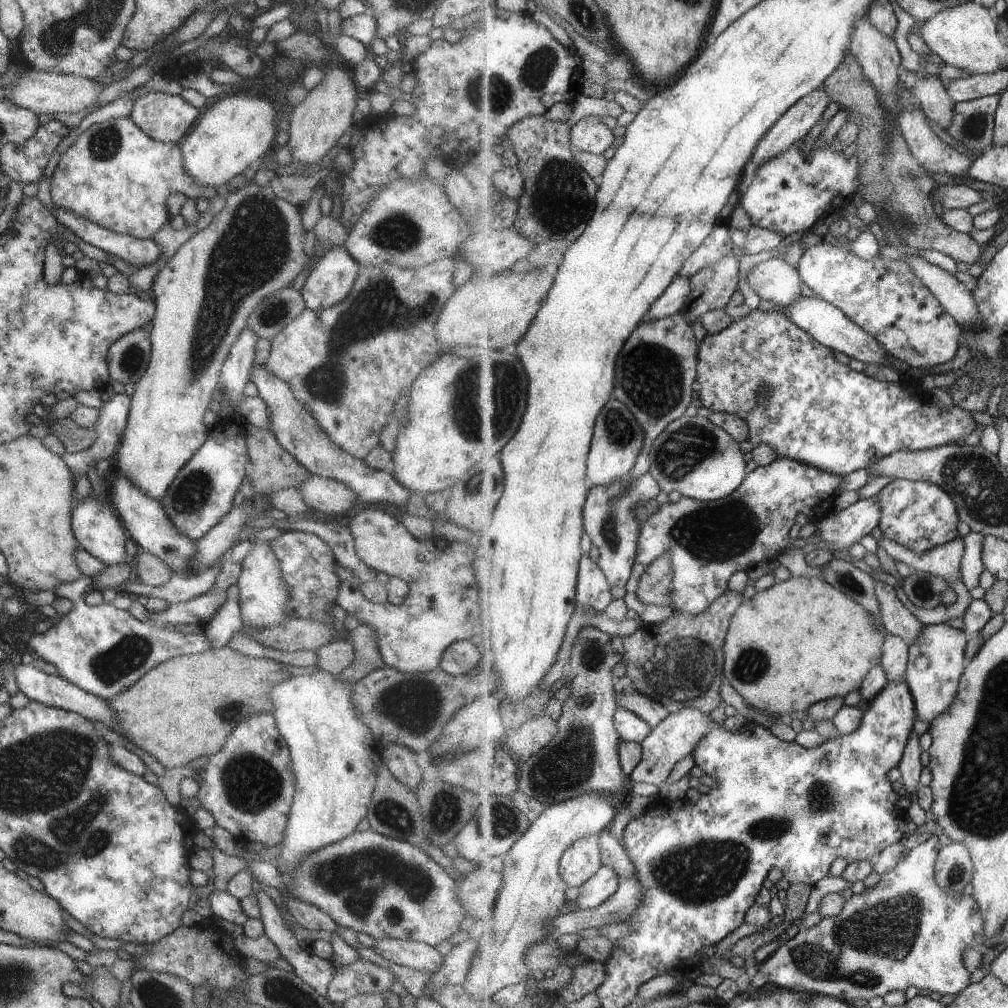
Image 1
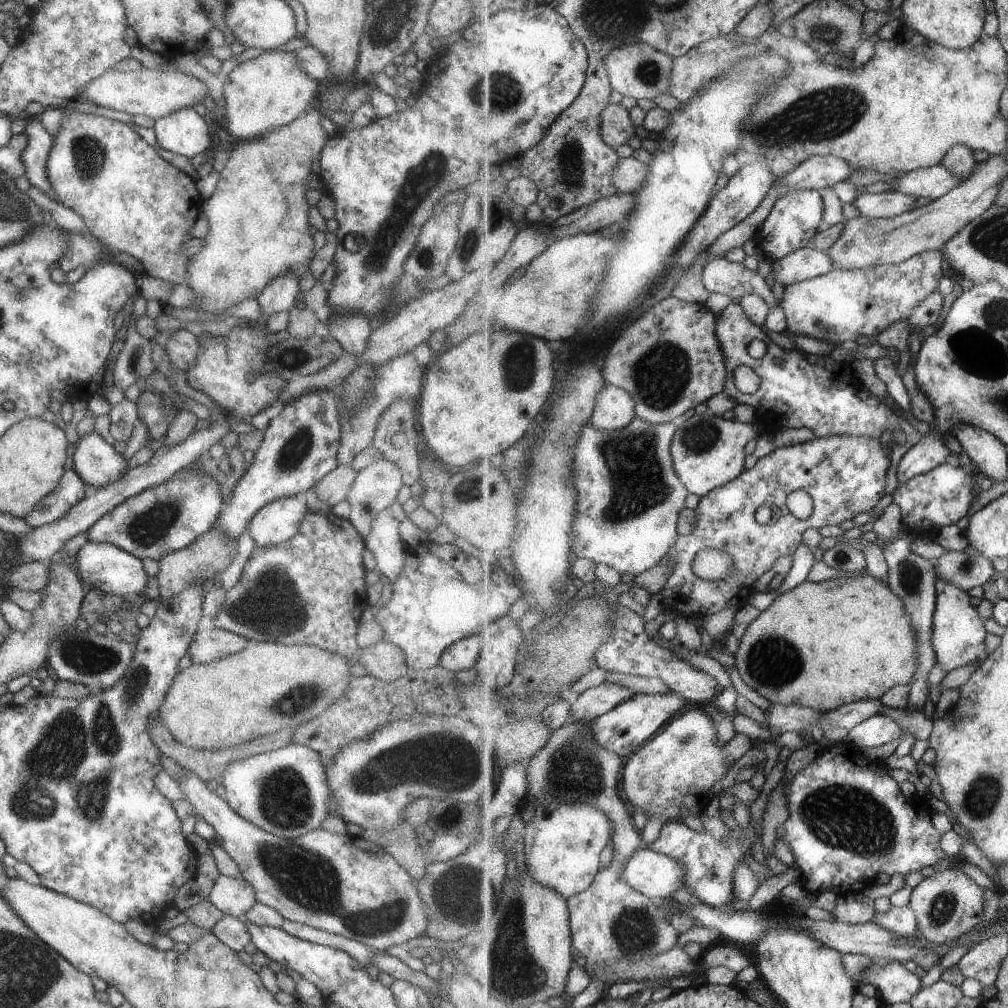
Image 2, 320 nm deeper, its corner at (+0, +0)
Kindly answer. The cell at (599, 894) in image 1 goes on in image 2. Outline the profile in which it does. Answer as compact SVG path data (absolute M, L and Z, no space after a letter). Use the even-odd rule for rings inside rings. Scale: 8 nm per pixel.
M643 848L625 865L622 881L660 902L686 886L684 866L672 856Z

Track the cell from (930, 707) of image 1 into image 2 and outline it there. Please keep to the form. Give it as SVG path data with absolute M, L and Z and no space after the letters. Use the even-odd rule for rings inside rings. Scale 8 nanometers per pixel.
M939 578L936 582L936 591L937 602L932 643L938 656L938 662L949 670L977 663L973 672L979 670L981 664L990 655L987 646L985 646L985 638L989 634L985 630L985 624L977 612L977 607L971 604L971 595L951 581Z

